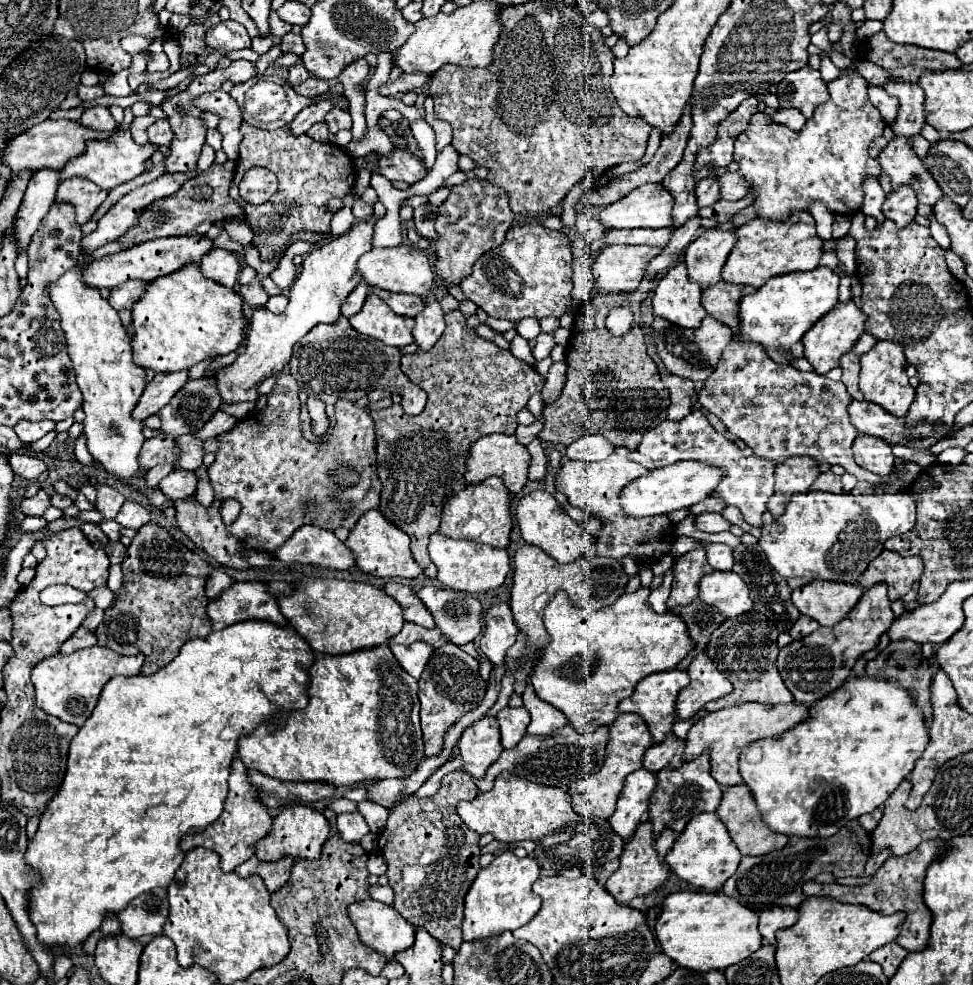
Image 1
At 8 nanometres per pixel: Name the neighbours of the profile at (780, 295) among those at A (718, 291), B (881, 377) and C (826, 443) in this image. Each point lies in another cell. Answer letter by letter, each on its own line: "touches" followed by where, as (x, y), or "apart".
A: touches (738, 310)
B: apart
C: touches (748, 341)

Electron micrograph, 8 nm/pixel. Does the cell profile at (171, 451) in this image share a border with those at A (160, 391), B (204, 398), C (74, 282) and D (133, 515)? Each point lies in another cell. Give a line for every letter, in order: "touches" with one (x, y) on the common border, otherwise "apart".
A: apart
B: touches (168, 435)
C: touches (138, 457)
D: apart

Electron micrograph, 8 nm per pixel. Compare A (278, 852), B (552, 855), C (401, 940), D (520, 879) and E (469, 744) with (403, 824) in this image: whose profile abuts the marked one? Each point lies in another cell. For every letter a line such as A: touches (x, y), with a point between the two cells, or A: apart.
A: apart
B: touches (461, 817)
C: touches (403, 916)
D: touches (464, 904)
E: touches (467, 773)

